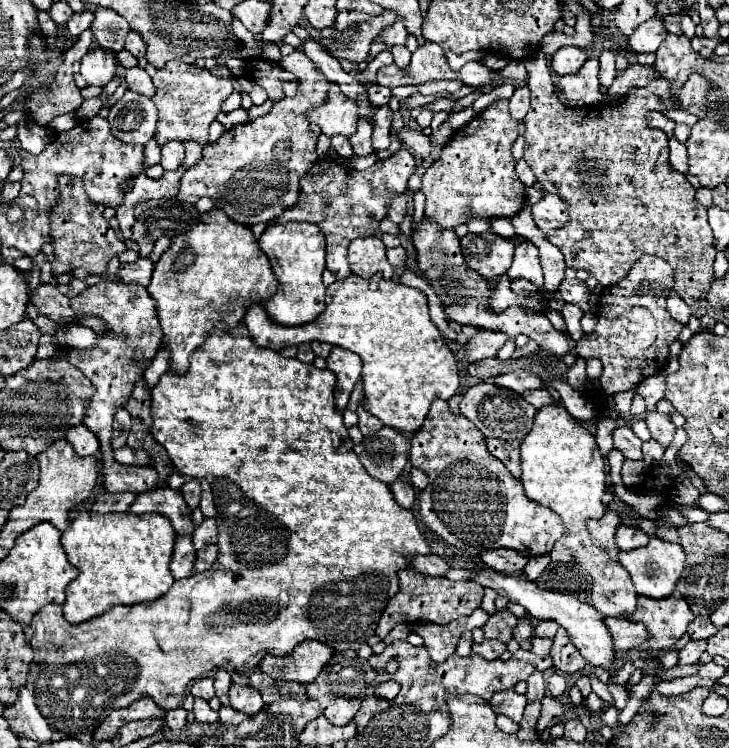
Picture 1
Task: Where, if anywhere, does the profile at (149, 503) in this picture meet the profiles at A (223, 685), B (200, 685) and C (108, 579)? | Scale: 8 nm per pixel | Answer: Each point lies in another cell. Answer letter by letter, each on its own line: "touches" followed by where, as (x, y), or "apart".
A: apart
B: apart
C: touches (155, 513)

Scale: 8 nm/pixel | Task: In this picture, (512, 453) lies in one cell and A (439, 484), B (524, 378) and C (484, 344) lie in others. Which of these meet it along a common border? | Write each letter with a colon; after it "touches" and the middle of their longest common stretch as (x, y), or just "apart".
A: touches (499, 460)
B: apart
C: apart

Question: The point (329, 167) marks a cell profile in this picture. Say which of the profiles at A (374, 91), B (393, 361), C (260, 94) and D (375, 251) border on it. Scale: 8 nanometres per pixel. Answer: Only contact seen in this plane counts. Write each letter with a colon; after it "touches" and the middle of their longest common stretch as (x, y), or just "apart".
A: apart
B: touches (345, 278)
C: apart
D: touches (347, 249)

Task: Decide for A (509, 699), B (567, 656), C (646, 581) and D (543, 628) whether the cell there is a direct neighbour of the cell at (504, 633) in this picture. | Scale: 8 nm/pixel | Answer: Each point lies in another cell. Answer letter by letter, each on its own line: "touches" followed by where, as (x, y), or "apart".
A: apart
B: apart
C: apart
D: apart

